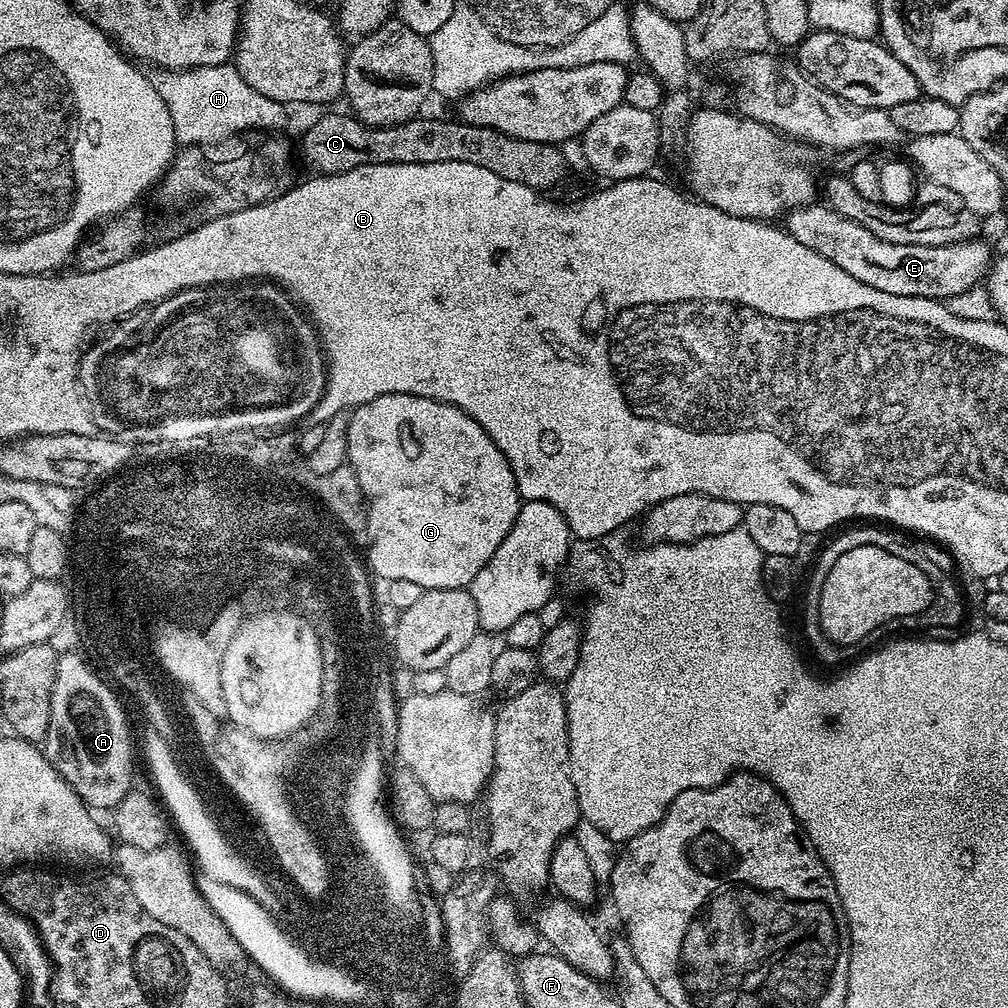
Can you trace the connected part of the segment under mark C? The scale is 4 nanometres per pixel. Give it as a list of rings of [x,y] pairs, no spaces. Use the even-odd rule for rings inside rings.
[[[328,112],[309,126],[304,141],[298,144],[298,156],[312,171],[309,173],[320,176],[339,176],[341,172],[375,164],[466,162],[470,166],[482,166],[482,170],[490,170],[490,174],[498,174],[498,178],[537,190],[548,190],[544,188],[562,183],[568,172],[557,145],[519,140],[493,128],[466,124],[459,118],[431,120],[423,116],[393,124],[390,128],[370,128],[351,114]]]

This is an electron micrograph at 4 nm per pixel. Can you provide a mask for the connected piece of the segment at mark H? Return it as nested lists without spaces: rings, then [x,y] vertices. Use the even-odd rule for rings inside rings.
[[[231,63],[215,64],[205,68],[183,70],[156,70],[150,79],[154,90],[166,102],[170,110],[170,122],[176,131],[176,139],[184,146],[216,144],[227,136],[248,132],[251,128],[276,130],[286,112],[285,105],[258,94],[236,73]]]

